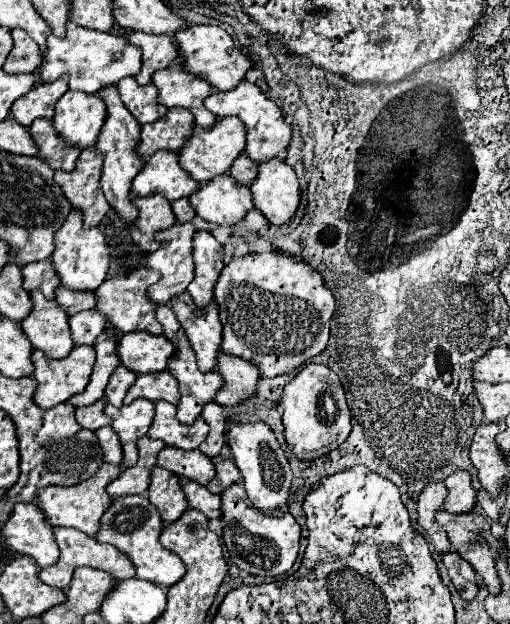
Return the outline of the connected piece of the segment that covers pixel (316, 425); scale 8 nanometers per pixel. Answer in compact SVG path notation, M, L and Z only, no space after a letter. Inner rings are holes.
M306 364L286 386L280 404L284 406L284 438L288 448L302 460L318 458L328 450L340 446L350 434L350 408L346 404L344 388L338 376L322 364ZM332 444L332 448L326 448Z

